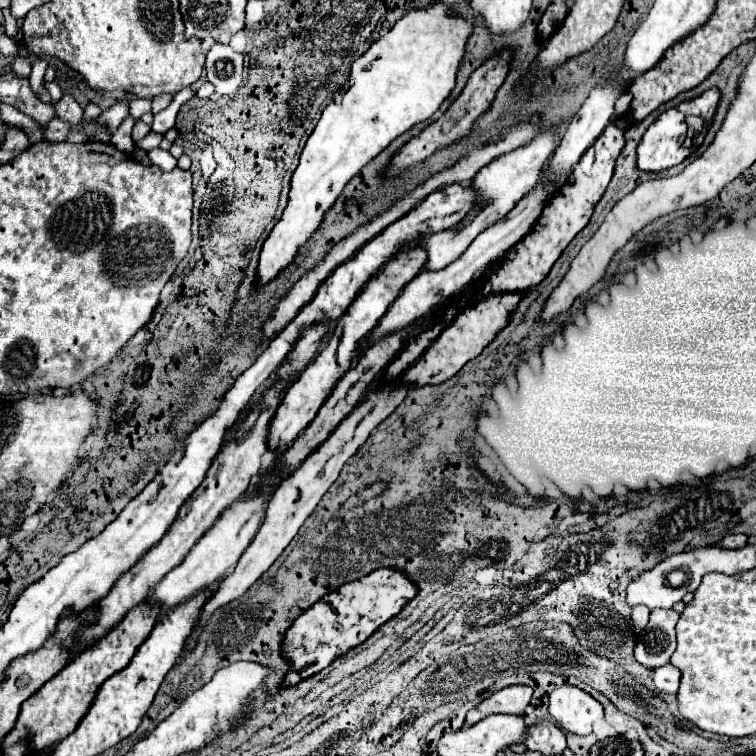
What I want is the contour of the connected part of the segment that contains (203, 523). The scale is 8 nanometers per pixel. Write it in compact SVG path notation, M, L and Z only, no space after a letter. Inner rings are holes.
M319 321L319 323L313 323L311 327L307 327L299 335L293 349L289 351L285 361L275 371L273 385L261 395L261 401L249 409L245 419L239 423L239 429L235 431L235 435L223 445L223 449L219 451L219 455L211 463L211 469L207 471L203 483L181 505L177 519L163 535L163 541L155 543L127 573L123 573L123 577L119 577L119 581L115 583L111 593L107 597L103 597L103 601L99 601L99 605L101 605L99 617L95 619L93 625L87 625L81 629L81 639L79 639L81 649L91 645L93 641L99 641L105 633L109 633L113 629L113 625L117 621L123 619L123 615L129 609L143 603L149 597L151 589L155 589L155 585L163 579L163 575L167 571L171 571L175 565L179 565L179 561L183 561L183 557L189 553L191 545L195 545L195 541L199 541L199 537L203 537L207 527L211 527L215 523L215 517L219 517L219 513L223 509L227 509L227 505L231 505L231 501L235 501L235 497L239 497L239 493L243 493L243 489L247 489L247 485L251 483L251 477L255 477L255 473L259 473L259 469L263 465L263 455L267 453L267 435L269 435L267 427L271 425L271 419L281 403L281 395L299 377L299 373L315 359L319 345L321 345L323 337L329 333L329 329L331 329L329 321Z

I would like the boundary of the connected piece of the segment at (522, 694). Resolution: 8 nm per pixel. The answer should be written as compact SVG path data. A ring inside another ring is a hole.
M511 685L497 693L493 693L489 699L481 701L467 713L467 725L475 725L475 721L481 721L483 717L489 717L493 713L505 713L505 715L523 715L525 707L529 705L533 695L533 689L527 685Z

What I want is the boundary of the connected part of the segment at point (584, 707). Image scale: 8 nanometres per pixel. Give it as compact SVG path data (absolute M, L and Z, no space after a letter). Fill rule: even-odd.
M561 685L549 693L549 715L565 733L589 735L593 723L603 719L603 705L573 685Z

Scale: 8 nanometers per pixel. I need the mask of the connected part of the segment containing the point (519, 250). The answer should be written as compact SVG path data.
M619 115L605 127L605 131L591 145L591 149L587 149L581 161L573 167L571 177L575 177L575 185L571 185L571 189L567 189L563 197L555 197L555 201L547 205L547 213L539 217L539 225L543 225L543 229L539 229L537 225L527 239L523 239L519 245L507 251L501 261L491 265L491 273L487 273L487 281L483 281L483 293L479 293L479 297L485 297L487 293L499 293L499 291L527 291L547 277L549 269L559 259L559 255L569 245L569 241L589 223L595 203L599 201L599 197L603 195L605 187L611 181L615 159L625 147L625 131L631 125L633 125L631 117Z

